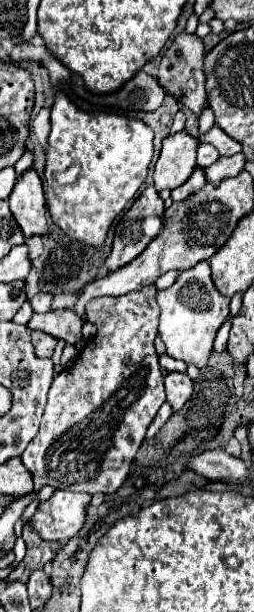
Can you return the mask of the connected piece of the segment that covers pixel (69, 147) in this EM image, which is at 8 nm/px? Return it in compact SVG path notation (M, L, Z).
M59 91L51 107L51 133L47 137L47 205L55 225L59 225L69 237L103 245L107 229L123 207L135 197L137 189L145 183L151 159L153 159L153 129L139 119L131 119L117 113L85 113L73 105L73 101Z

